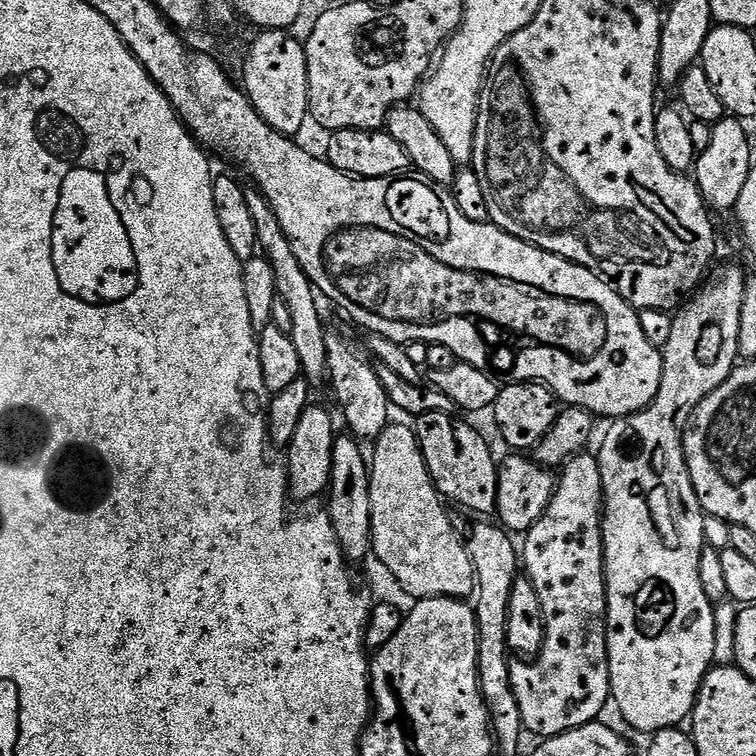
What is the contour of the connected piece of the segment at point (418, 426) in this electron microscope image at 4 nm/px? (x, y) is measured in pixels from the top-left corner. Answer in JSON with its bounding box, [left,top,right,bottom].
[414,412,498,513]

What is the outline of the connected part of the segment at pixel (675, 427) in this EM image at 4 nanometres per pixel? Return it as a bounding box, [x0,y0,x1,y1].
[598,264,746,734]

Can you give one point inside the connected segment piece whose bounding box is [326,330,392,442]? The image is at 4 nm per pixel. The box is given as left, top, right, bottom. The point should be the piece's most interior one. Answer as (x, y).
(364, 403)

